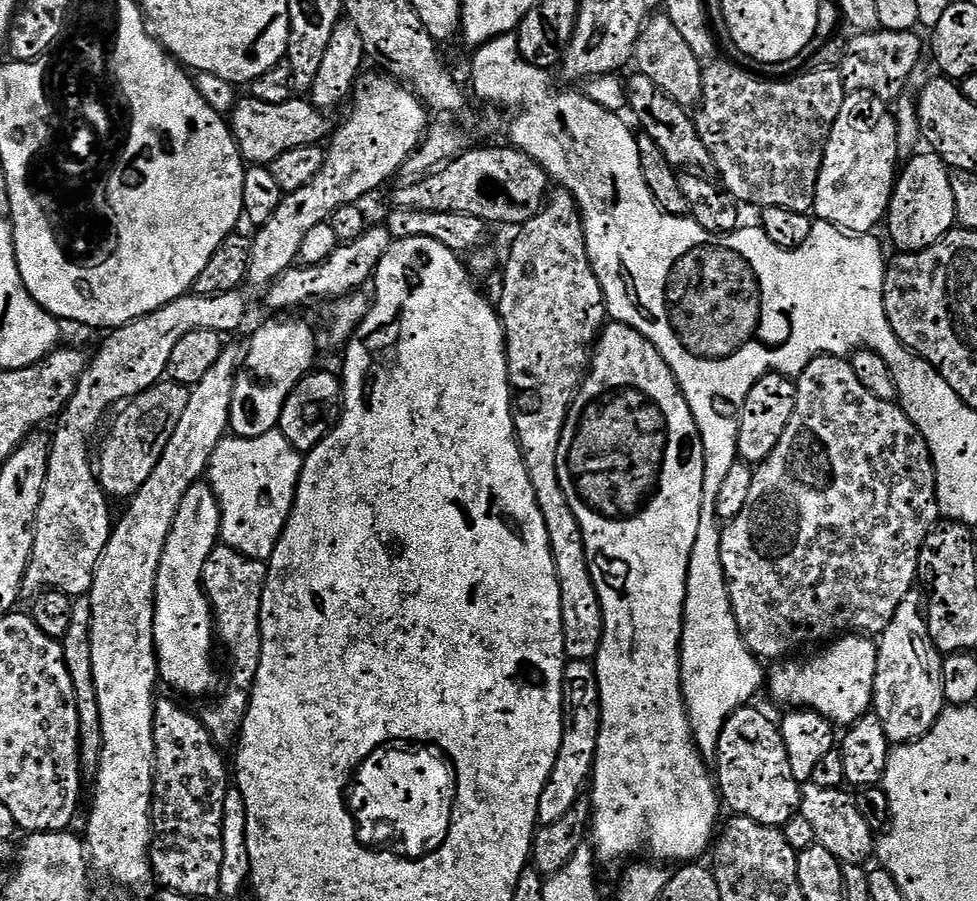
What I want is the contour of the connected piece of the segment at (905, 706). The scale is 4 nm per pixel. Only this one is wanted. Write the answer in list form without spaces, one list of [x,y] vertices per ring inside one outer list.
[[[916,590],[908,592],[886,630],[879,633],[876,650],[872,708],[882,722],[882,730],[886,730],[889,745],[921,740],[942,715],[946,707],[942,690],[943,665],[942,654],[933,646],[928,633],[921,593]]]

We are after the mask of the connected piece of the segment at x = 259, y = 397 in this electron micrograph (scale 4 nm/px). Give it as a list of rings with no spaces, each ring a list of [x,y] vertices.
[[[268,320],[252,336],[248,344],[248,353],[243,353],[242,363],[236,373],[236,385],[232,391],[232,401],[228,411],[228,423],[233,437],[249,440],[258,438],[267,432],[277,431],[282,414],[282,406],[286,406],[286,398],[298,386],[303,376],[313,371],[316,360],[316,332],[304,320]]]

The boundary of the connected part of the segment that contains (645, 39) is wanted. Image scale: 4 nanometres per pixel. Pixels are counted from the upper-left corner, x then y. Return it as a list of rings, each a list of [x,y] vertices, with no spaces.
[[[656,14],[645,23],[640,31],[640,37],[636,43],[634,64],[637,64],[639,75],[650,78],[654,86],[658,86],[674,102],[681,104],[683,108],[692,110],[699,105],[702,98],[702,82],[704,81],[704,68],[702,62],[690,50],[686,38],[670,22],[667,14]]]

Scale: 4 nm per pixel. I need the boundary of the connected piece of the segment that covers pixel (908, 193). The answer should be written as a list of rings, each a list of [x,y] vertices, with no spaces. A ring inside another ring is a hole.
[[[923,150],[908,165],[899,169],[896,186],[888,203],[886,228],[888,236],[897,244],[901,253],[920,252],[938,242],[953,231],[956,224],[954,214],[954,190],[950,190],[950,169],[944,157],[931,150]]]

